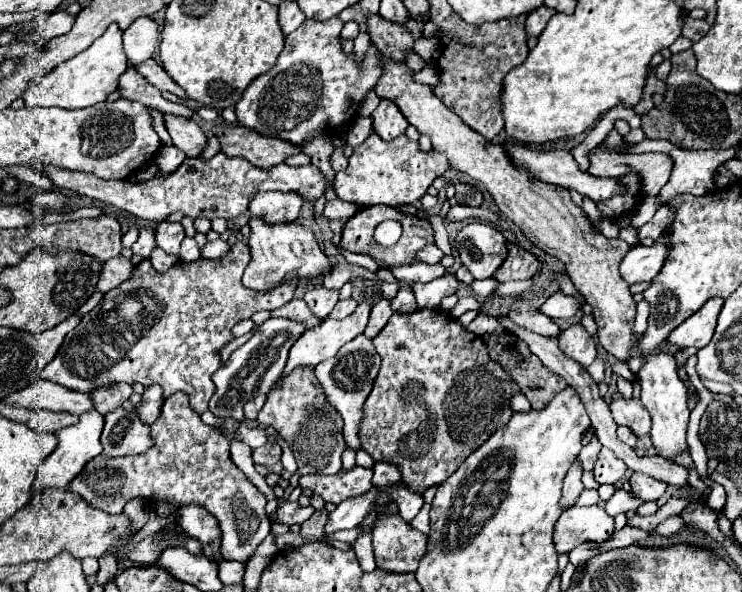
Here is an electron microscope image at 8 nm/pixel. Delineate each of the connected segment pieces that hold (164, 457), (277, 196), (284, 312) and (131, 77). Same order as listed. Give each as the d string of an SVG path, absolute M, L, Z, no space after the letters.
M175 393L165 399L159 419L151 425L151 439L153 439L153 447L149 447L149 451L141 455L113 457L113 459L105 459L103 455L93 457L91 463L85 465L81 475L73 479L71 491L81 495L95 509L101 509L109 515L121 515L125 503L129 503L131 499L145 499L147 503L163 501L171 505L175 511L187 505L199 505L219 521L222 532L222 556L231 561L247 563L247 559L255 553L259 543L271 533L271 521L265 513L265 505L267 505L265 495L233 463L229 455L229 441L215 427L209 427L201 421L201 417L189 407L189 399L185 393Z
M269 191L257 193L251 201L249 215L263 219L263 223L291 223L297 219L301 211L303 199L297 193L283 193L283 191Z
M291 299L285 307L271 311L271 317L285 317L285 319L293 319L299 323L305 323L307 329L313 329L317 325L321 325L321 319L313 317L311 311L307 309L307 305L303 303L303 299Z
M129 67L121 79L119 79L119 95L131 101L139 101L143 105L151 105L155 109L159 109L161 113L169 113L180 115L183 117L191 117L193 112L188 107L169 102L161 97L161 91L157 91L157 87L149 85L133 67Z

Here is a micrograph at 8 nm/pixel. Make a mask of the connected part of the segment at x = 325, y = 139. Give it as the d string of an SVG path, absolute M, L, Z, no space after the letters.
M329 133L319 135L319 137L315 137L315 139L309 141L309 143L303 143L303 153L311 155L311 163L317 165L323 175L325 175L325 179L329 181L329 187L325 193L328 201L337 198L333 189L333 180L336 172L332 169L331 165L329 165L329 159L331 159L331 153L333 153L333 151L335 151L335 145L333 145Z

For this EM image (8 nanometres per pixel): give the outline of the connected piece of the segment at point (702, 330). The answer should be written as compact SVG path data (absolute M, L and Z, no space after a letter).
M719 297L709 299L701 307L701 311L697 311L693 317L689 317L685 323L681 323L677 329L673 329L669 333L667 343L675 345L679 349L683 349L683 347L705 347L713 337L721 305L723 305L723 299L719 299Z

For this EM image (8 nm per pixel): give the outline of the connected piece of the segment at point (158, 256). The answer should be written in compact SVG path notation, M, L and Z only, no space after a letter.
M155 247L153 249L153 253L151 253L151 257L149 257L149 261L151 261L151 265L155 267L155 271L167 271L169 267L173 267L177 261L179 261L179 257L175 257L175 255L169 255L169 253L165 253L163 249L159 249L159 247Z

